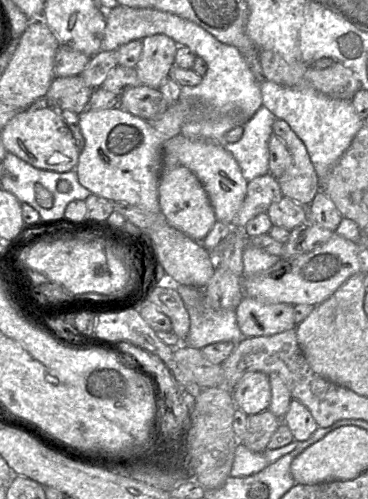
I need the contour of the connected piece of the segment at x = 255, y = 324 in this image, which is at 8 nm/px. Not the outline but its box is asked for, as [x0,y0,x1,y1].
[235,297,295,337]

